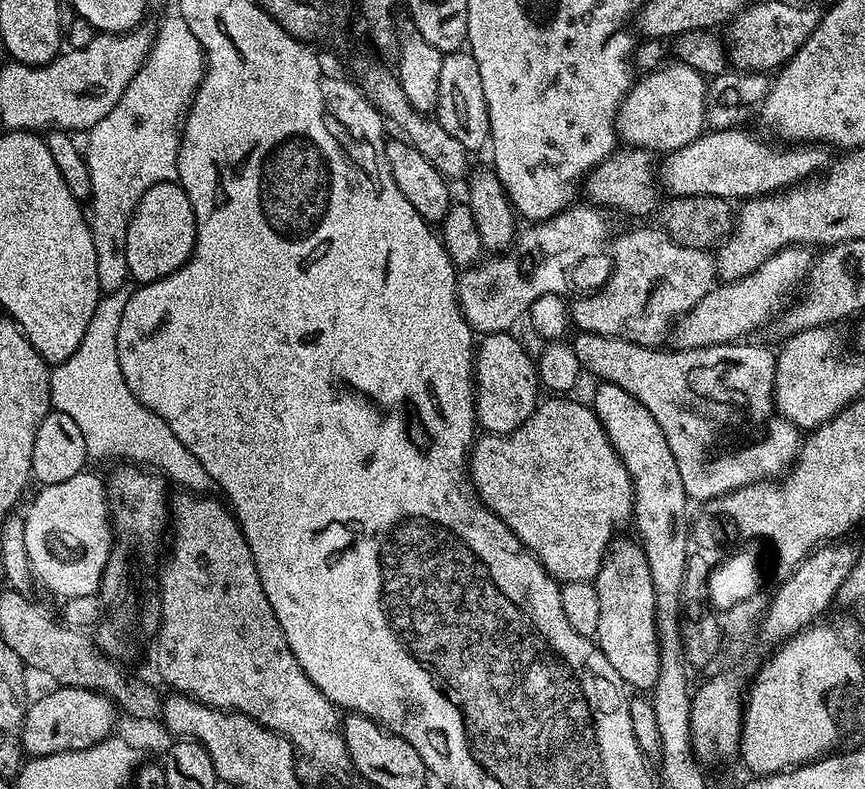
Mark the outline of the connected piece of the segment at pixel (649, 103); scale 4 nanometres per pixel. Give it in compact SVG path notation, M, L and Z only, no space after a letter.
M683 62L665 63L655 71L641 75L624 95L616 115L616 135L625 145L646 148L653 154L667 154L703 136L706 131L706 76Z

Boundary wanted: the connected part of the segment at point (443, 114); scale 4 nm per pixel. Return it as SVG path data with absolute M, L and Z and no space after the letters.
M467 50L450 52L444 56L442 70L438 73L438 106L434 113L435 123L450 133L469 154L476 154L489 147L490 114L486 106L486 94L482 90L482 74L478 74L478 62Z

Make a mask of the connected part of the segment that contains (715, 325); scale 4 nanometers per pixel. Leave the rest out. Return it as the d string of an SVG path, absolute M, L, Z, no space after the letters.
M804 246L784 248L778 254L766 258L766 262L746 274L746 278L717 283L706 294L706 298L698 302L698 306L694 306L672 325L671 347L690 350L715 344L731 344L747 337L744 336L747 332L762 327L767 320L775 321L785 311L792 287L800 283L803 285L809 279L814 256L808 252L811 251Z

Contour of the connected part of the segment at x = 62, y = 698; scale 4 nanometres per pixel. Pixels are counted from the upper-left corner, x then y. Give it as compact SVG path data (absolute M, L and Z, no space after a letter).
M64 685L53 689L36 702L31 701L25 709L24 727L21 728L21 749L25 755L61 755L72 749L88 749L99 745L113 733L111 730L116 708L109 697L103 693Z

